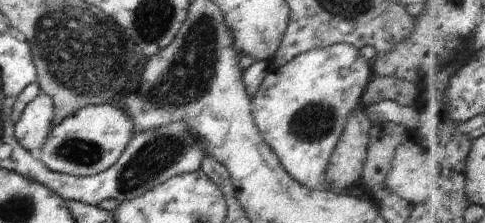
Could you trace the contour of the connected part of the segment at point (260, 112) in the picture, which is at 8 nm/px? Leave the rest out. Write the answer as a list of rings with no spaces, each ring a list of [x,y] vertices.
[[[347,43],[334,44],[326,49],[313,49],[306,53],[301,53],[282,67],[271,67],[266,72],[265,78],[261,81],[260,87],[251,98],[253,120],[256,124],[257,130],[261,133],[263,140],[277,155],[281,166],[289,173],[289,176],[292,176],[299,184],[302,184],[313,191],[333,191],[327,190],[324,186],[324,183],[326,182],[326,168],[331,160],[331,156],[334,148],[336,147],[337,141],[341,136],[342,130],[344,129],[344,124],[348,118],[348,114],[355,107],[361,105],[362,94],[364,93],[365,87],[368,85],[372,76],[373,68],[371,67],[371,61],[365,59],[361,56],[358,49]]]

